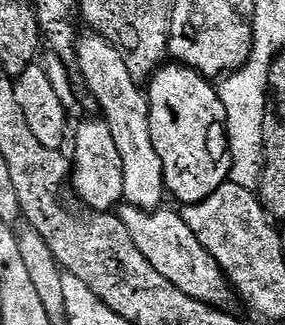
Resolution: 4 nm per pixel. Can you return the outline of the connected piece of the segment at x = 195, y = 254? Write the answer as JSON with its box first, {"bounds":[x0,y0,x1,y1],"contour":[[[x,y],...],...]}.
{"bounds":[117,204,232,308],"contour":[[[126,204],[117,211],[117,216],[124,228],[128,228],[128,233],[132,235],[136,248],[140,248],[143,253],[144,260],[148,260],[148,264],[152,264],[152,268],[156,268],[156,272],[160,272],[164,280],[172,280],[172,284],[176,284],[176,288],[184,292],[184,296],[192,296],[215,308],[225,307],[230,294],[232,298],[232,287],[222,269],[206,251],[204,244],[200,244],[192,228],[184,224],[181,213],[177,209],[166,209],[141,210]]]}

